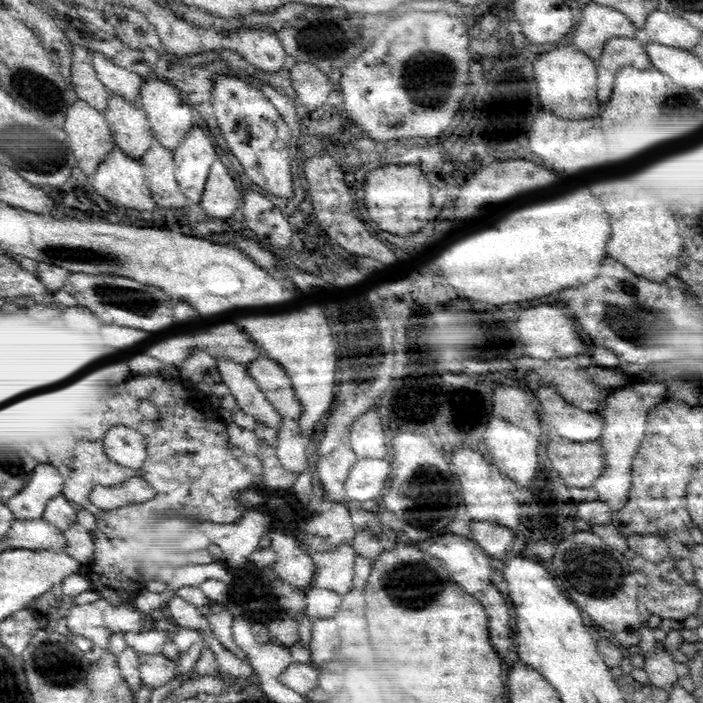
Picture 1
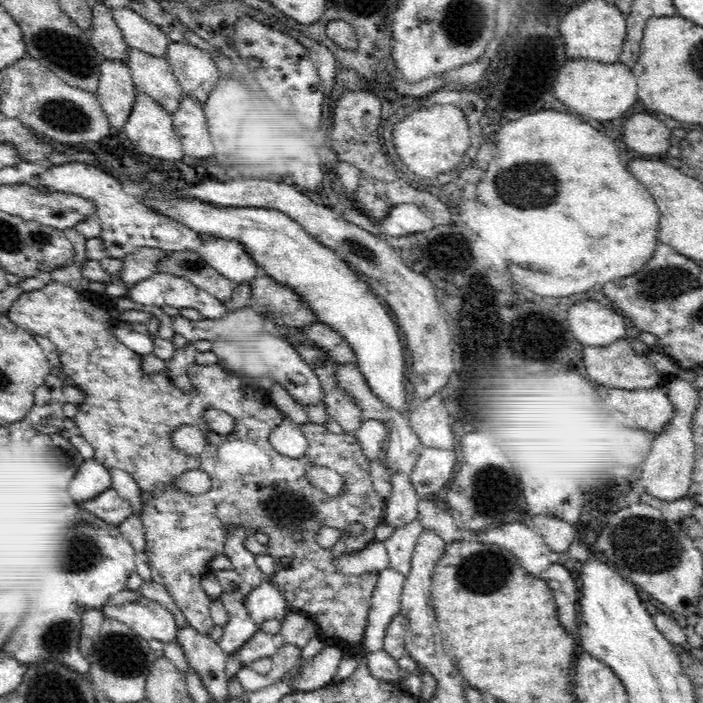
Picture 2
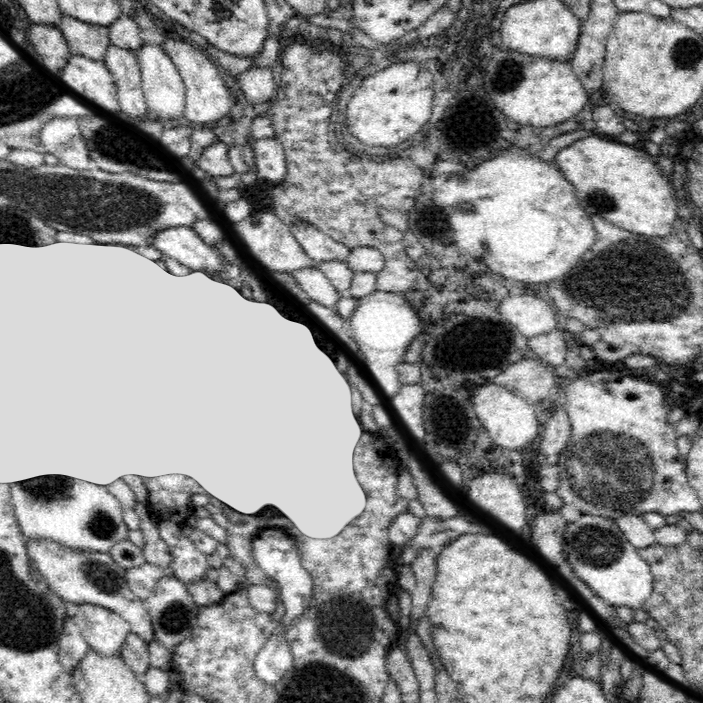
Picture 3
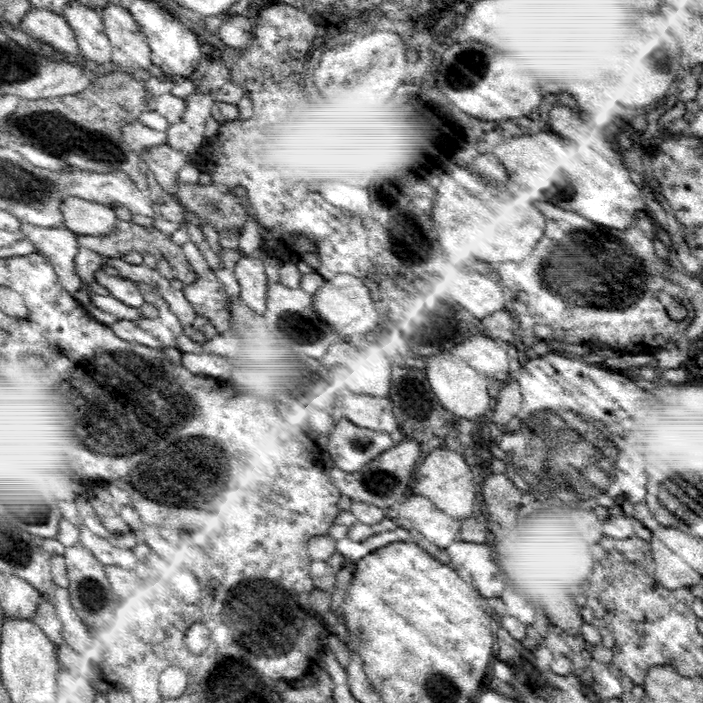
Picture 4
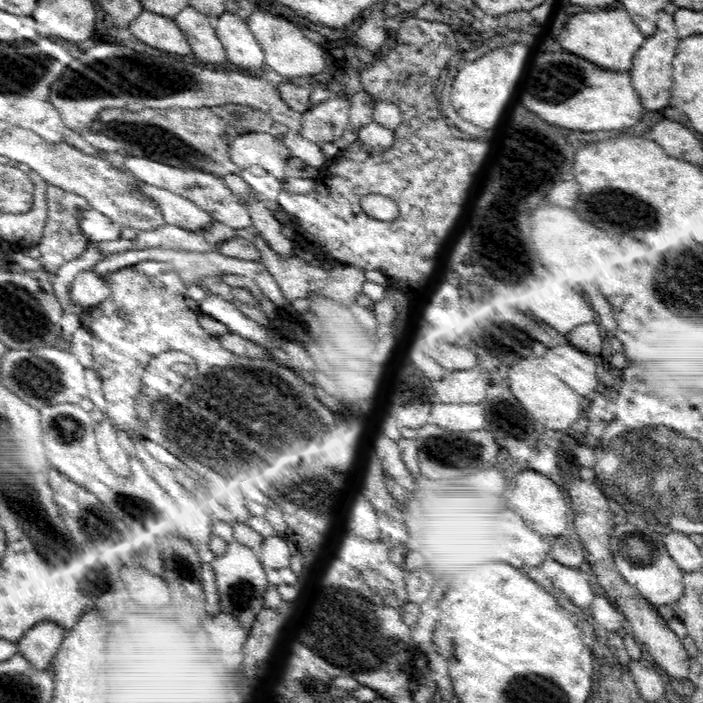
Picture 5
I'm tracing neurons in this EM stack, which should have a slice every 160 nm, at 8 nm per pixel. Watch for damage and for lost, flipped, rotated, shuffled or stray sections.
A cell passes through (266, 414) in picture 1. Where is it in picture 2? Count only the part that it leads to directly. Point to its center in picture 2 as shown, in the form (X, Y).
(286, 364)

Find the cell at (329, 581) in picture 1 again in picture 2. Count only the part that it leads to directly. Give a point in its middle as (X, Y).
(401, 544)

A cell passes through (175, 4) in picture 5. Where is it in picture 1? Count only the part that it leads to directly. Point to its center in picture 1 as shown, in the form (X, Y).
(131, 134)

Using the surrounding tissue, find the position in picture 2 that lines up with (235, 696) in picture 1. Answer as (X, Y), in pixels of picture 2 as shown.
(299, 682)

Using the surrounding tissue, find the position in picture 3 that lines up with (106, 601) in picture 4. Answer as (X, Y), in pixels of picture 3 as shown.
(192, 611)

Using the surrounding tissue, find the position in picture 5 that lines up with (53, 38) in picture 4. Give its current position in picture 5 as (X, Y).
(173, 51)

